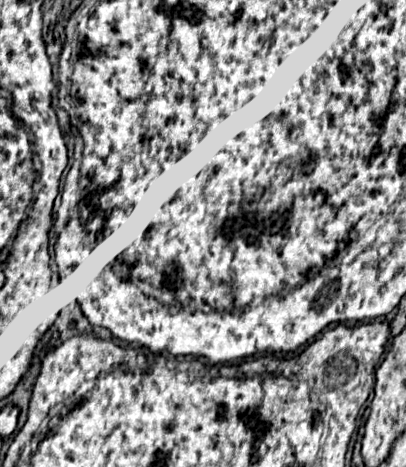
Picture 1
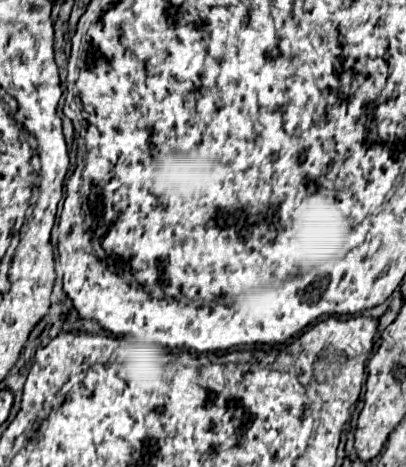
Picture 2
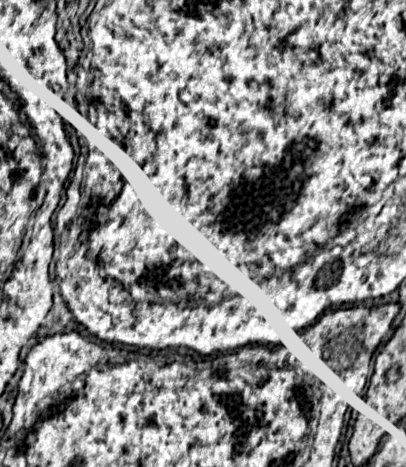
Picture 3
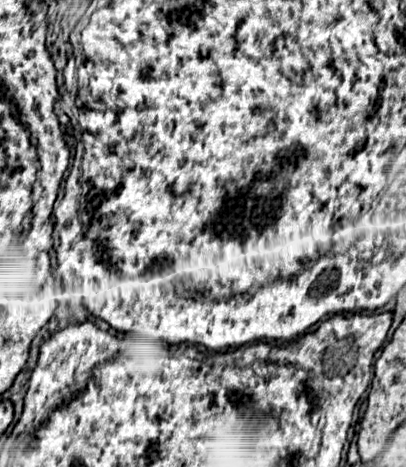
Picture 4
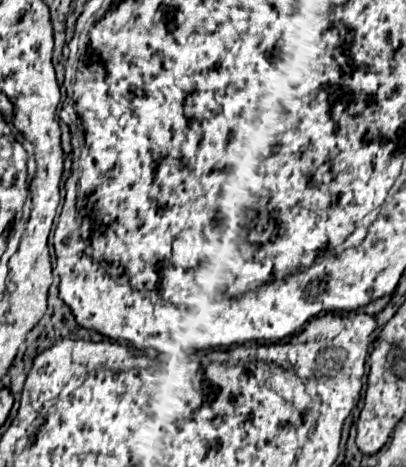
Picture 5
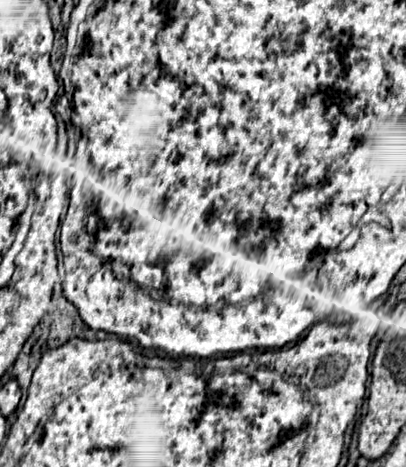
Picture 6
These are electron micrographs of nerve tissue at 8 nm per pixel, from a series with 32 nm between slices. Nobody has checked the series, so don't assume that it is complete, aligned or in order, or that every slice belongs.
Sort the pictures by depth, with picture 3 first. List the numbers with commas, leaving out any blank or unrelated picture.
3, 4, 1, 2, 5, 6

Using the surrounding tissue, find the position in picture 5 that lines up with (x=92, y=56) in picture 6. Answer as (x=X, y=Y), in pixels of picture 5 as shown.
(x=95, y=63)

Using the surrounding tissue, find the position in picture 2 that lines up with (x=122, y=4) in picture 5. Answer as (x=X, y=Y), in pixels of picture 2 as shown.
(x=124, y=0)

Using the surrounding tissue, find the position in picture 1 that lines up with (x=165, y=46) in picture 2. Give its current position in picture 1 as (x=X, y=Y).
(x=161, y=42)

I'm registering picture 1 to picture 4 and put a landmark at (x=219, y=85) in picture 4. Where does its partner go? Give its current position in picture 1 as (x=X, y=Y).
(x=218, y=78)

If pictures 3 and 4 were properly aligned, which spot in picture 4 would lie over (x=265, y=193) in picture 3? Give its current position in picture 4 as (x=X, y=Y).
(x=256, y=199)

